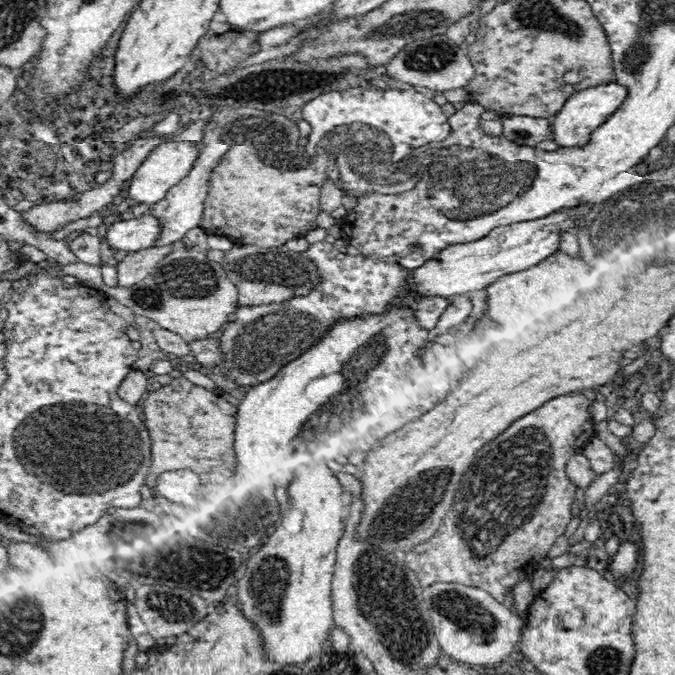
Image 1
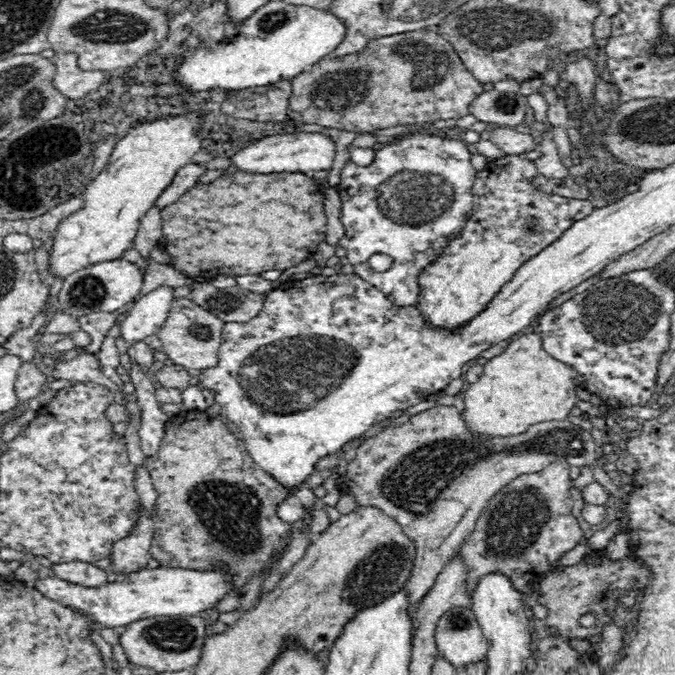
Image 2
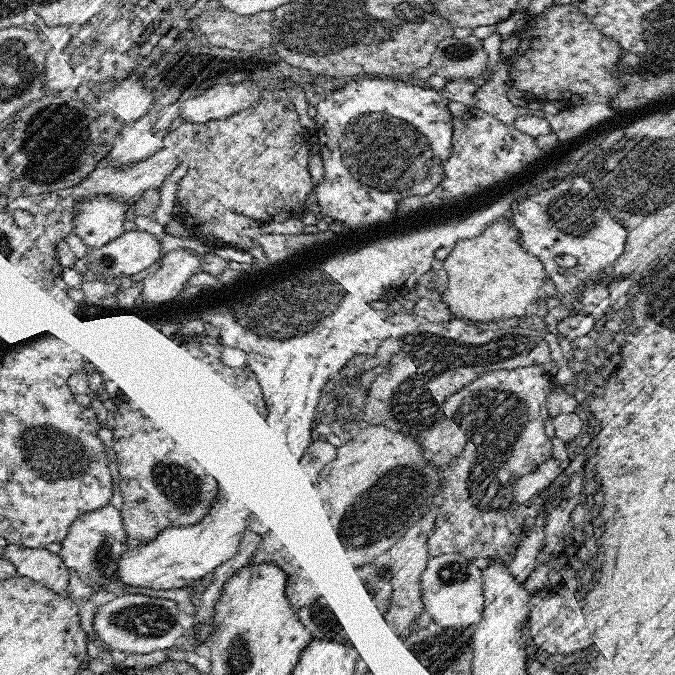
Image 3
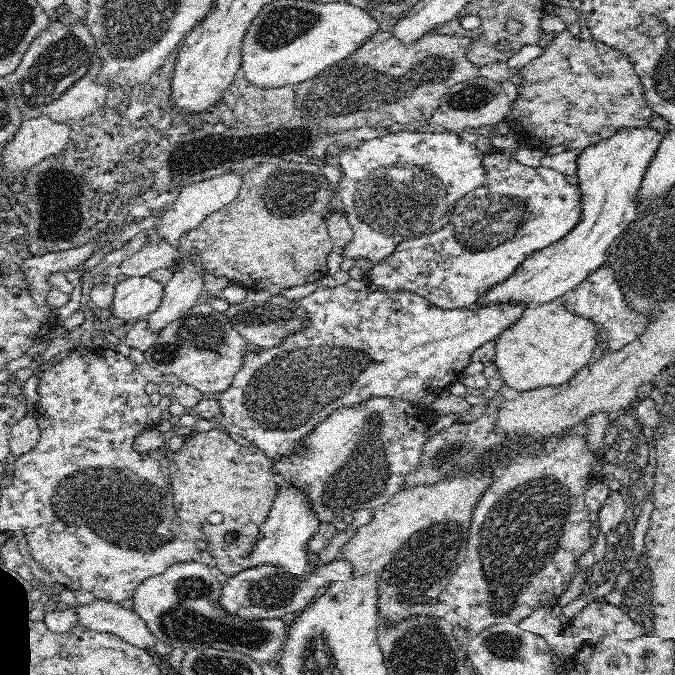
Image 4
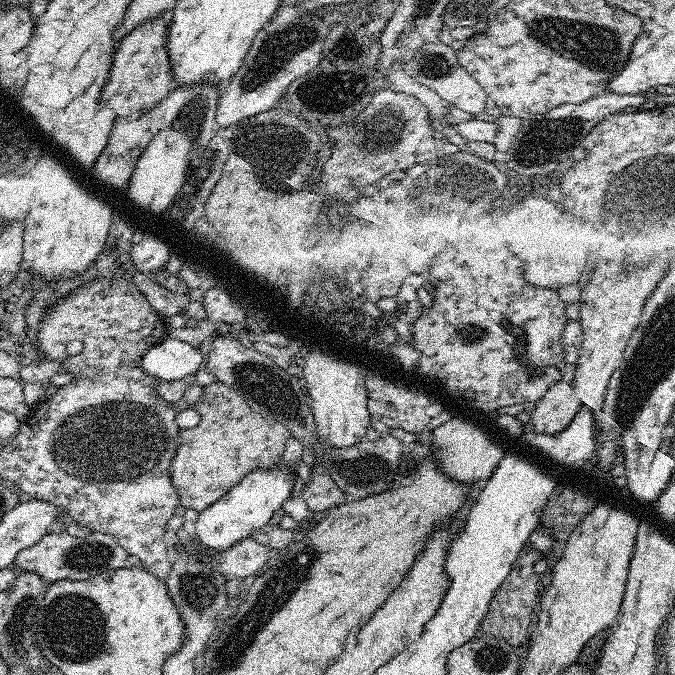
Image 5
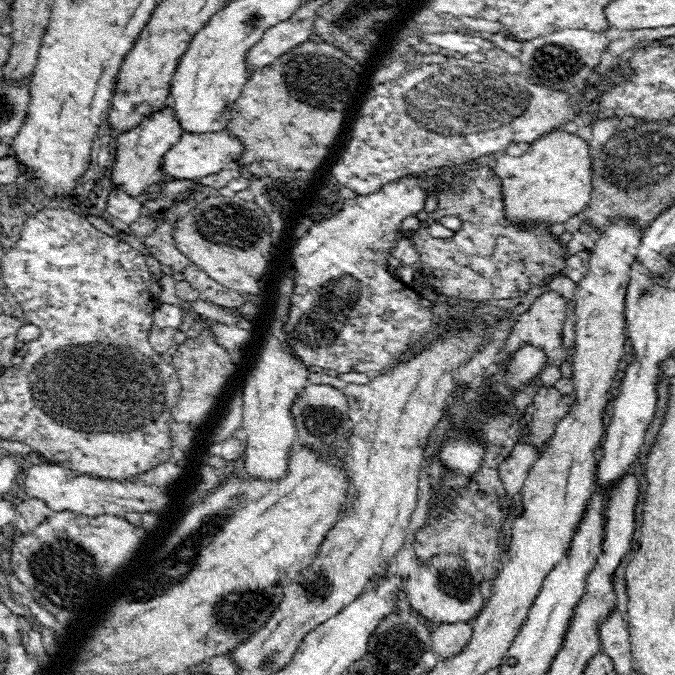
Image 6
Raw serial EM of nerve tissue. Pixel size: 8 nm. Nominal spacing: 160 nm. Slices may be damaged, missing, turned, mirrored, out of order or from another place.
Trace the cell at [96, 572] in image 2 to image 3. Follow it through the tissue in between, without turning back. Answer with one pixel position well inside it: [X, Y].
[42, 565]

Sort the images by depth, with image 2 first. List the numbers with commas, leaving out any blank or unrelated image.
2, 3, 4, 1, 6, 5

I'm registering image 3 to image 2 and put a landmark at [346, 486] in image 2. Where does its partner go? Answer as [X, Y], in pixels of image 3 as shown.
[344, 413]

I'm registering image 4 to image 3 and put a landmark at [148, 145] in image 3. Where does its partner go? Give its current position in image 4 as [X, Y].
[135, 196]

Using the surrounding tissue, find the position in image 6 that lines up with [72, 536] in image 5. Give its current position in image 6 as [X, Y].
[69, 480]

